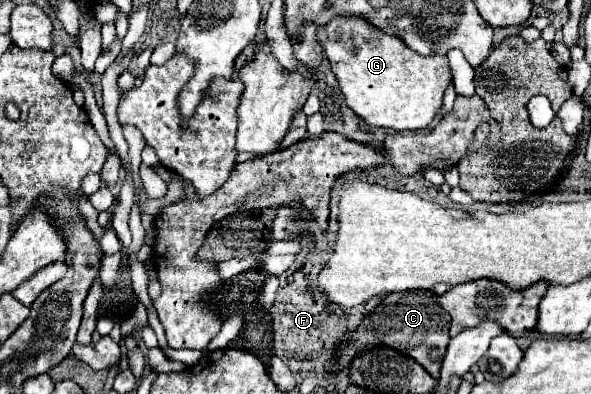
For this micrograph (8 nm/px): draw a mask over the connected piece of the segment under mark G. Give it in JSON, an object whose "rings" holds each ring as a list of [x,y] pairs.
{"rings":[[[334,16],[318,28],[318,42],[336,74],[346,104],[372,126],[392,130],[420,130],[430,124],[442,106],[442,96],[450,84],[446,56],[420,56],[404,40],[374,26],[364,16]]]}

